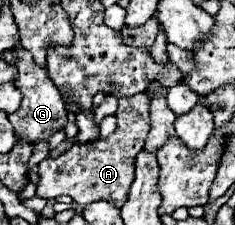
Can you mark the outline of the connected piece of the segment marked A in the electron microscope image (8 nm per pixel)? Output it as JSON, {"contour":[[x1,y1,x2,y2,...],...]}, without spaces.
{"contour":[[145,94,119,98,115,116,117,128,107,138,97,138,87,144,73,144,59,158,45,158,39,164,37,196,53,200,67,194,81,208,97,200,113,202,117,208,125,204,129,186,135,178,135,156,143,150,149,132,149,98]]}

